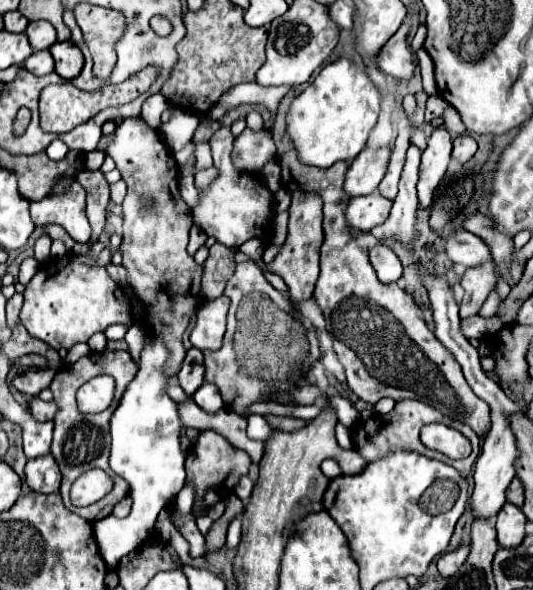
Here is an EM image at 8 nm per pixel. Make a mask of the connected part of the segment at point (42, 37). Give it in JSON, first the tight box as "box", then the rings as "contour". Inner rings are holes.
{"box":[27,21,57,51],"contour":[[[31,21],[29,27],[27,27],[27,37],[29,37],[29,43],[35,51],[39,49],[49,49],[55,41],[57,41],[57,35],[55,35],[55,27],[47,21]]]}

